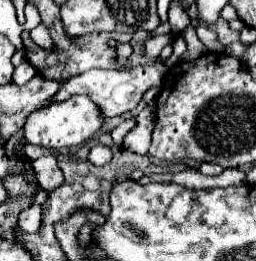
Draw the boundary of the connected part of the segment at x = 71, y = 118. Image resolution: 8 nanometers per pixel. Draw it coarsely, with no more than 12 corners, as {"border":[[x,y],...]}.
{"border":[[89,97],[33,111],[25,137],[61,151],[101,131],[103,117]]}

